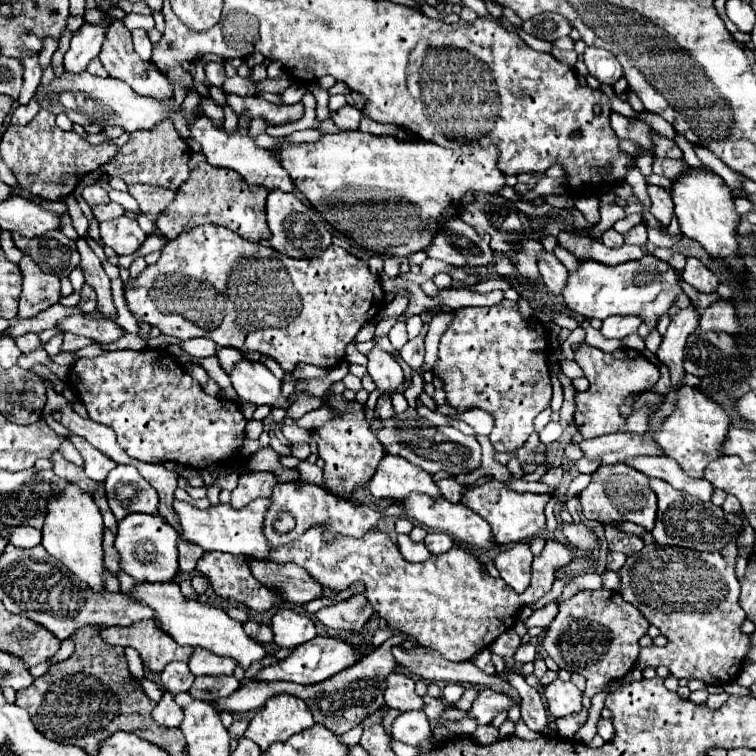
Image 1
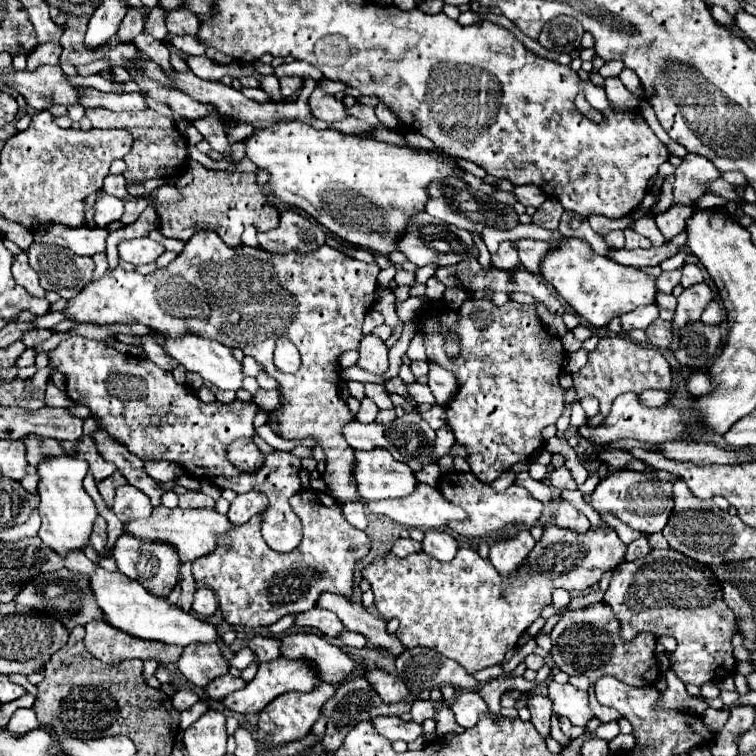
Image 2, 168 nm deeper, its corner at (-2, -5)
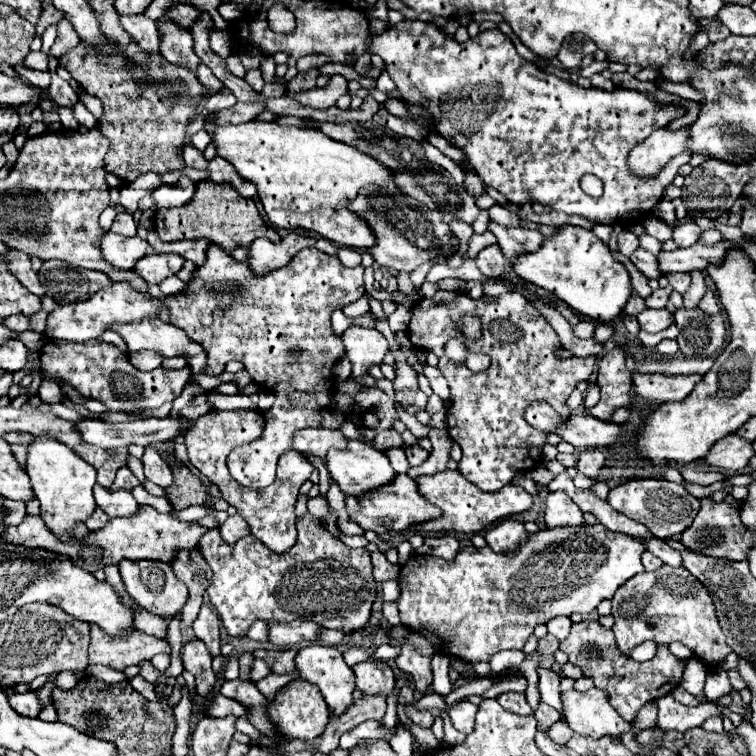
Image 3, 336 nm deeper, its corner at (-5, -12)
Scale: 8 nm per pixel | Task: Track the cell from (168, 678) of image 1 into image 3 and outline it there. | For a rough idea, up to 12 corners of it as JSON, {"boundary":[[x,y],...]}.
{"boundary":[[144,660],[138,668],[144,680],[154,682],[162,672],[152,666],[150,660]]}

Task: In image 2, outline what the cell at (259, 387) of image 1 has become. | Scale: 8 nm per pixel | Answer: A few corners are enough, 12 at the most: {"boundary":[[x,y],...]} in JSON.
{"boundary":[[197,335],[165,351],[219,389],[245,373],[229,347]]}

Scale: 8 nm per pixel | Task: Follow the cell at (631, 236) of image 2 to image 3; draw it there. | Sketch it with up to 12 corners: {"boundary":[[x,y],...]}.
{"boundary":[[644,248],[630,256],[632,264],[648,278],[658,280],[658,258]]}

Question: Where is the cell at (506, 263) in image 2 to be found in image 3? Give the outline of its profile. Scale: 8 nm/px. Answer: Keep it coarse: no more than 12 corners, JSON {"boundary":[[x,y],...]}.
{"boundary":[[496,244],[480,250],[480,272],[502,276],[506,258]]}

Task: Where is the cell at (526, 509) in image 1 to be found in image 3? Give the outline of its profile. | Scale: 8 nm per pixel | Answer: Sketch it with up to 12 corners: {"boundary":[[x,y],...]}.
{"boundary":[[458,470],[418,476],[440,518],[408,528],[474,534],[524,512],[532,496],[506,484],[484,492]]}

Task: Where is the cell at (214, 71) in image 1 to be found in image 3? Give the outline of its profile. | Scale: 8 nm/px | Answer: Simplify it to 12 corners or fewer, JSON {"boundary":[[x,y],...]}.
{"boundary":[[158,18],[160,54],[176,66],[196,70],[190,28]]}

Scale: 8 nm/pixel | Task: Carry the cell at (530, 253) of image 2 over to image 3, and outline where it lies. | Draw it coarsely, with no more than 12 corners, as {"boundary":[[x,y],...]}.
{"boundary":[[492,220],[488,230],[510,262],[536,252],[544,240],[538,230],[502,226]]}

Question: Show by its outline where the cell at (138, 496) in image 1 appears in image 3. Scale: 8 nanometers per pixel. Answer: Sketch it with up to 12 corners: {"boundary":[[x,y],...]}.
{"boundary":[[94,486],[96,504],[110,518],[134,516],[138,502],[126,490]]}

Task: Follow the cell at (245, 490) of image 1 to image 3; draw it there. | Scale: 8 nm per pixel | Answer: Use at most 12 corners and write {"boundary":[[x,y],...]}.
{"boundary":[[230,516],[218,530],[228,544],[248,536],[242,516]]}

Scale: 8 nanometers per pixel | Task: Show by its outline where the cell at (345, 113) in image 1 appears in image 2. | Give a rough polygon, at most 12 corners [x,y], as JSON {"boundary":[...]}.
{"boundary":[[315,89],[309,97],[311,113],[337,123],[349,117],[343,101]]}

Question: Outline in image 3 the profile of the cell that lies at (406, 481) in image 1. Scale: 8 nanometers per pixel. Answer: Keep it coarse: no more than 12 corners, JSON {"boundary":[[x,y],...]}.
{"boundary":[[348,440],[326,466],[344,494],[360,496],[396,476],[384,452]]}

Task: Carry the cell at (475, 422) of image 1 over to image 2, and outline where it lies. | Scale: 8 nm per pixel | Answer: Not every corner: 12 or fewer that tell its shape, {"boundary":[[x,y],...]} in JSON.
{"boundary":[[437,429],[433,457],[447,455],[451,447],[451,429]]}

